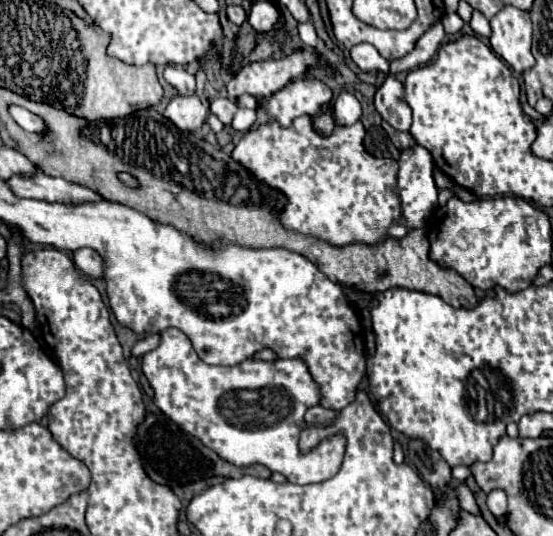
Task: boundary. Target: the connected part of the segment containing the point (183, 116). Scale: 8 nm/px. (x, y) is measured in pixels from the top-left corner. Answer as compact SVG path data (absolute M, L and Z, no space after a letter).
M202 66L196 72L195 78L198 82L194 95L190 95L190 97L176 95L168 103L168 107L164 111L164 117L174 121L174 125L178 125L178 129L198 131L209 115L209 109L201 101L203 89L207 81Z

